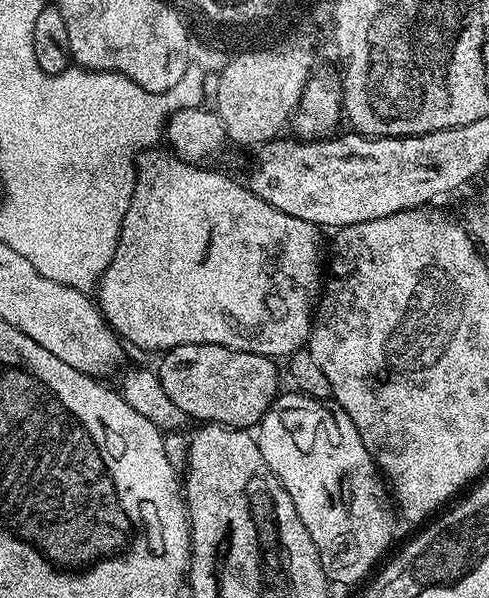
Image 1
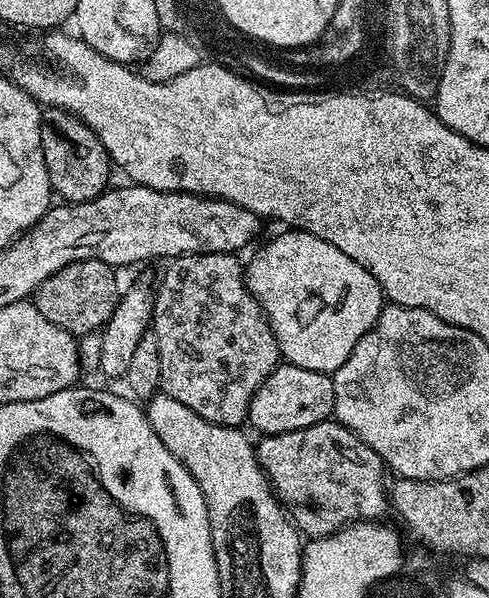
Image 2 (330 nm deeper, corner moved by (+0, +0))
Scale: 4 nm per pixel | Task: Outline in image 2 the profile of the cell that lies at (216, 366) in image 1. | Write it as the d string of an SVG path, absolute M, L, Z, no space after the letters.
M281 362L254 394L248 407L247 423L253 424L257 433L273 436L290 430L302 430L327 420L333 415L333 406L334 382L329 373L302 370L302 366Z

